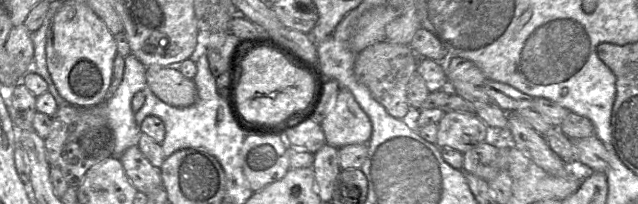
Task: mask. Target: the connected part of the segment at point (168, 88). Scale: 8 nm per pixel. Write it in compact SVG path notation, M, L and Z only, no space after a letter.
M147 67L147 86L163 102L174 107L189 107L197 100L193 79L186 78L177 67Z

